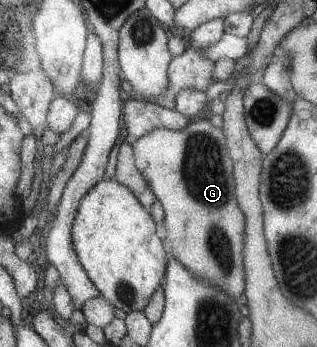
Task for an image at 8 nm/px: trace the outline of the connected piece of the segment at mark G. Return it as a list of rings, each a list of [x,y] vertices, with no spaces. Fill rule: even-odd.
[[[190,119],[183,129],[153,129],[131,140],[131,149],[135,169],[163,207],[166,250],[195,277],[238,299],[245,287],[241,255],[245,217],[235,199],[233,163],[225,149],[223,131],[207,119]]]

